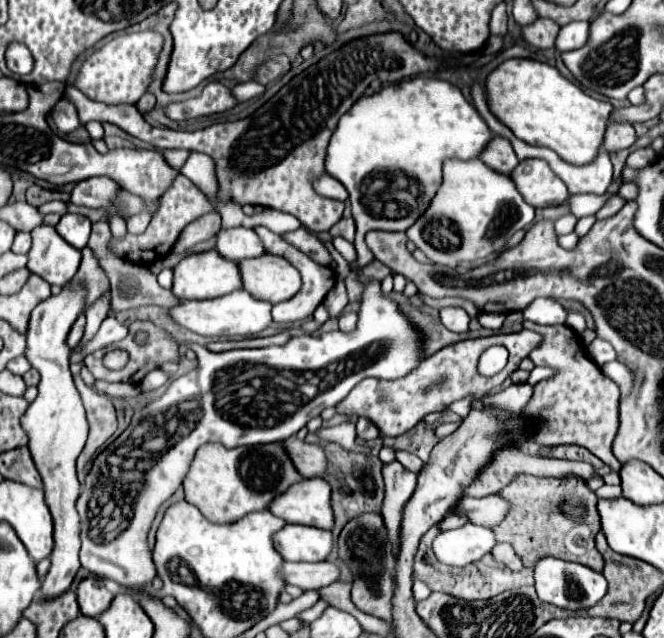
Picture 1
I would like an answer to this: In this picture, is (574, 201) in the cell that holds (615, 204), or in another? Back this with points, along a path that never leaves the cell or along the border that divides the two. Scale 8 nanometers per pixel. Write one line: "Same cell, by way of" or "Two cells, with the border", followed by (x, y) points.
Two cells, with the border (595, 215), (609, 201), (609, 198), (611, 198), (611, 196), (614, 196), (614, 193)

